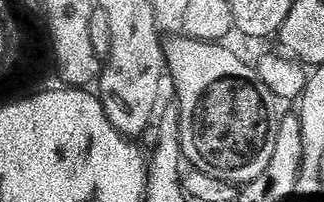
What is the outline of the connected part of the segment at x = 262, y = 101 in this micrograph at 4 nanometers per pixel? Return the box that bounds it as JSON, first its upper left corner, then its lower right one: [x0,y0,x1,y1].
[163,37,275,185]

